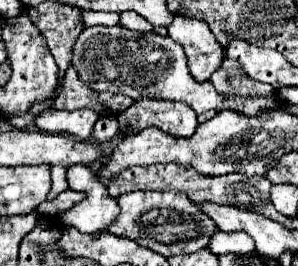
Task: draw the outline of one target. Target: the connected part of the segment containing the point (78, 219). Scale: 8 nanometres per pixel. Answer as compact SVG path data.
M84 165L70 167L66 171L66 181L72 191L82 191L86 197L72 209L60 213L64 225L70 225L80 233L96 233L118 217L116 199L106 193L106 185L94 173L84 171Z

